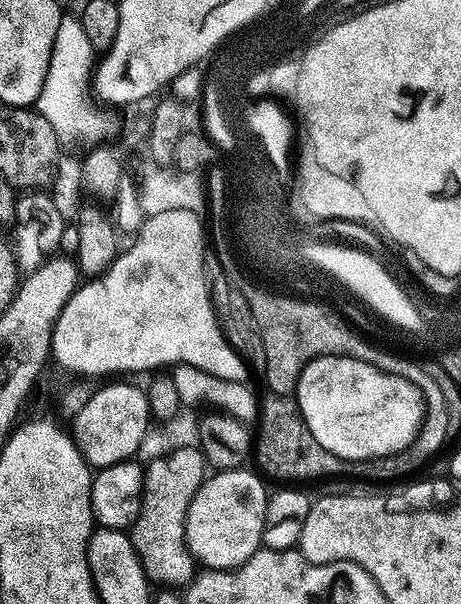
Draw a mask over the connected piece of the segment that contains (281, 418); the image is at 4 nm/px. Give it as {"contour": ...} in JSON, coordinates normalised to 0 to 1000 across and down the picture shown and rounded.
{"contour":[[[579,654],[568,659],[562,672],[557,699],[562,719],[549,724],[549,763],[564,770],[581,791],[607,790],[614,800],[657,800],[649,796],[683,796],[694,793],[777,793],[787,798],[842,796],[857,800],[868,795],[857,783],[857,750],[842,757],[816,757],[809,763],[759,763],[722,753],[722,747],[705,747],[688,727],[670,714],[633,659],[623,654]]]}

